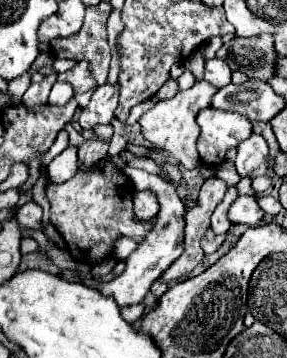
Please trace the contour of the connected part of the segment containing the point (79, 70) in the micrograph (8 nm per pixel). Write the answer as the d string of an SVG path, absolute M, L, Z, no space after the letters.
M78 60L76 66L68 72L62 72L58 74L58 80L60 82L70 82L72 88L74 88L74 94L80 94L80 92L88 92L92 88L96 88L96 80L92 78L92 72L90 72L90 66L88 66L88 60Z

